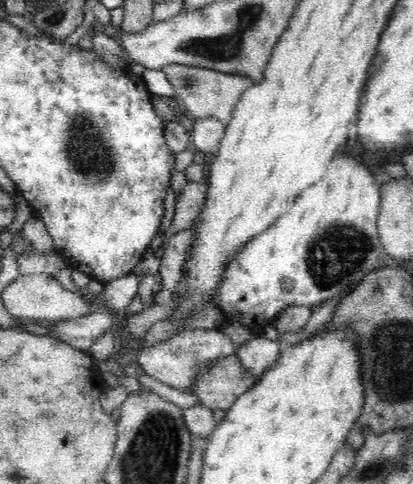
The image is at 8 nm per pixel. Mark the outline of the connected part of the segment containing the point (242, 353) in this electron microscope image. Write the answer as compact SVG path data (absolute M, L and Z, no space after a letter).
M255 335L246 343L236 348L236 357L239 364L246 368L251 376L260 376L264 370L278 357L281 344Z

